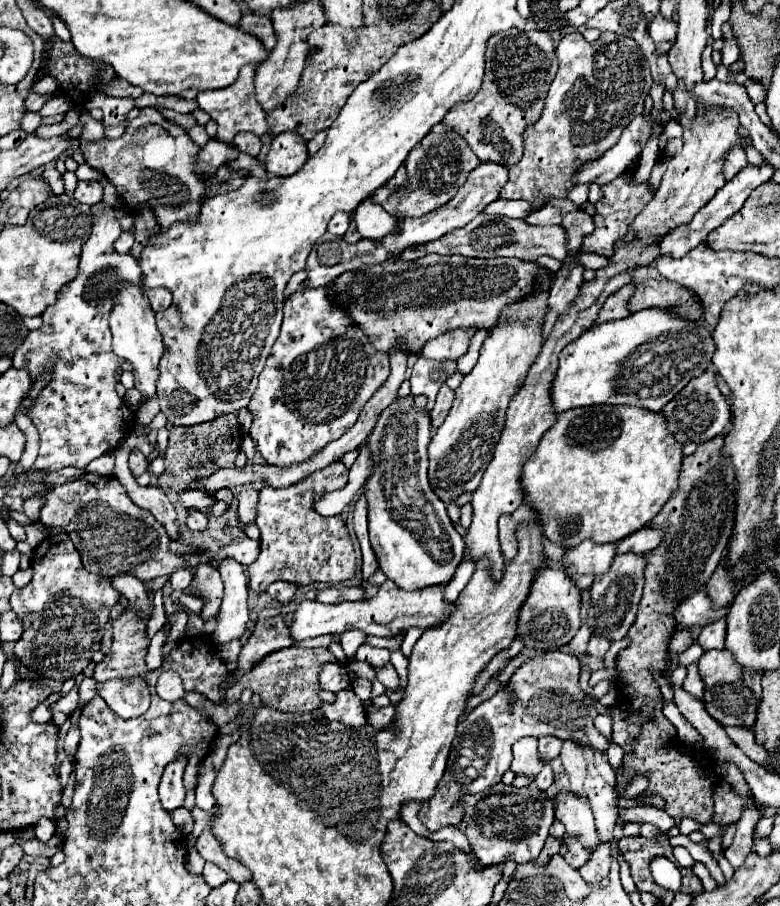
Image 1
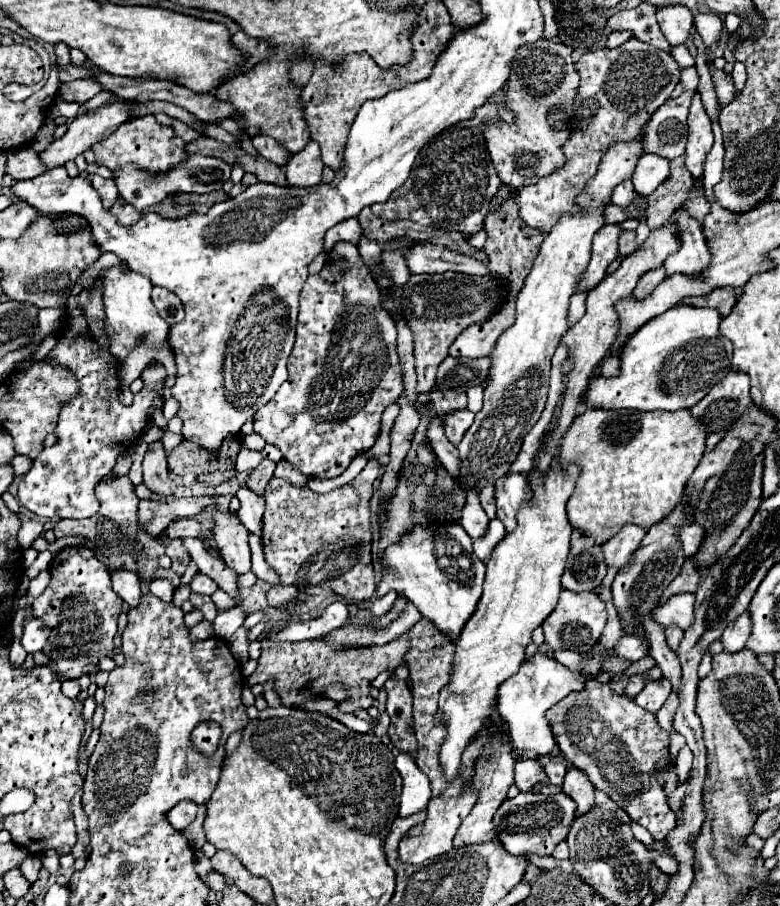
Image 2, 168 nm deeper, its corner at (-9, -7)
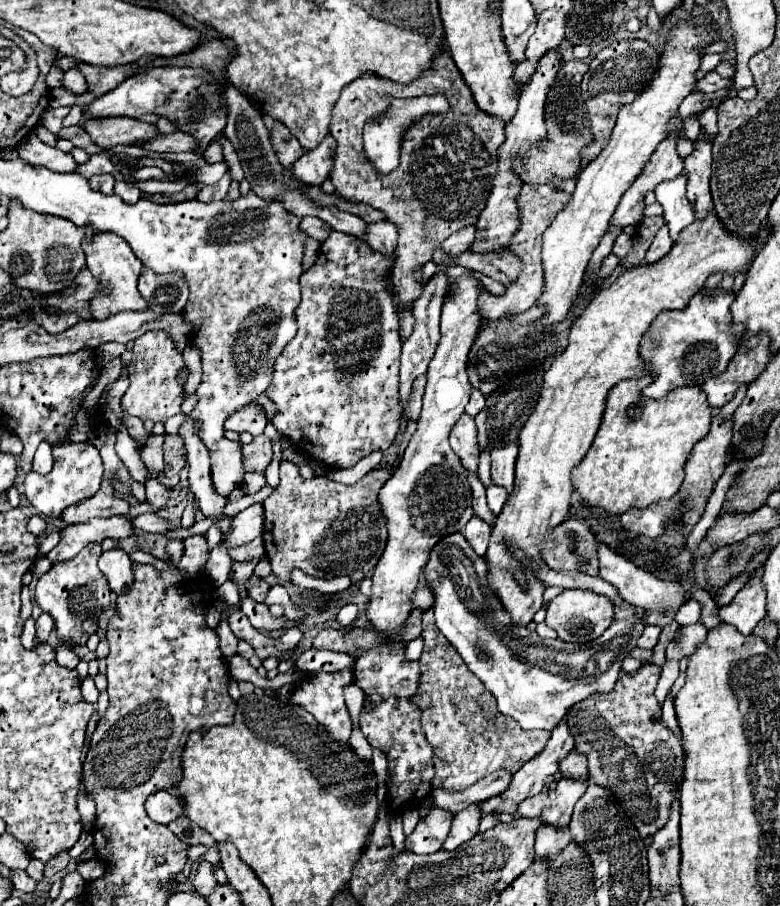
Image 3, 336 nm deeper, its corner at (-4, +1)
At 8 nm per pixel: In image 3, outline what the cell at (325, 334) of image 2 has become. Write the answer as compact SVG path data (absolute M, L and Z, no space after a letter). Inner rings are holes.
M334 230L330 238L322 242L314 266L300 276L302 300L296 308L298 334L276 360L274 378L264 392L278 408L276 416L268 422L308 460L328 470L352 468L362 456L374 450L386 450L396 436L396 422L400 420L396 390L402 342L398 336L400 320L384 282L392 264L394 258L386 258L374 252L366 242L356 242L350 234Z

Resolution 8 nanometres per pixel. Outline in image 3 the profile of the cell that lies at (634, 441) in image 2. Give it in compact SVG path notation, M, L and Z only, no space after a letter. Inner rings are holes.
M650 376L622 380L618 382L606 398L606 408L602 414L600 428L594 436L594 442L580 462L578 468L572 470L572 486L580 494L580 498L590 506L602 510L602 514L622 514L628 508L646 508L660 500L668 500L680 488L684 476L684 464L694 448L694 444L704 438L710 430L712 408L706 402L706 394L696 386L686 386L668 394L666 400L650 400L640 396L640 390L648 386Z

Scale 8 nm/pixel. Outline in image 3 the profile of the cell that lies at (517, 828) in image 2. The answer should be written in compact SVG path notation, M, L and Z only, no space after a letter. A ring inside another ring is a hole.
M562 778L554 790L546 790L518 802L516 814L524 818L540 818L544 824L562 830L568 826L572 808L584 796L586 786L586 782L572 782L570 778Z

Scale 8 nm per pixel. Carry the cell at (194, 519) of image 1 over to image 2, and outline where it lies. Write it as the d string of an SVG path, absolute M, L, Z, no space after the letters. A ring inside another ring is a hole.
M185 518L185 520L173 520L165 528L165 538L187 538L187 536L199 536L201 524L195 518Z

